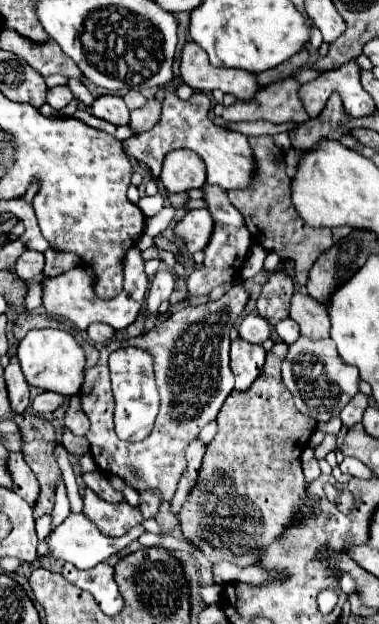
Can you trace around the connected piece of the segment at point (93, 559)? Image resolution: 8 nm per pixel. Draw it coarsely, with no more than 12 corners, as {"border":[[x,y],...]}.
{"border":[[83,514],[47,536],[49,554],[77,568],[105,562],[143,534],[103,536]]}

